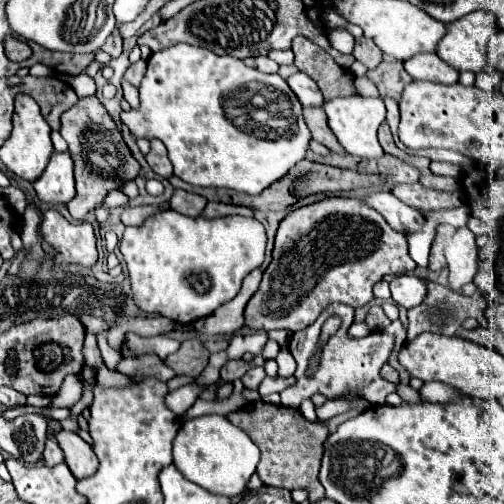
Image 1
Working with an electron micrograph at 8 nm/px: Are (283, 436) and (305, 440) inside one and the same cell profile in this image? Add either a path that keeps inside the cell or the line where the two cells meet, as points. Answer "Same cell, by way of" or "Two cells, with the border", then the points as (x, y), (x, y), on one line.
Same cell, by way of (294, 438)

